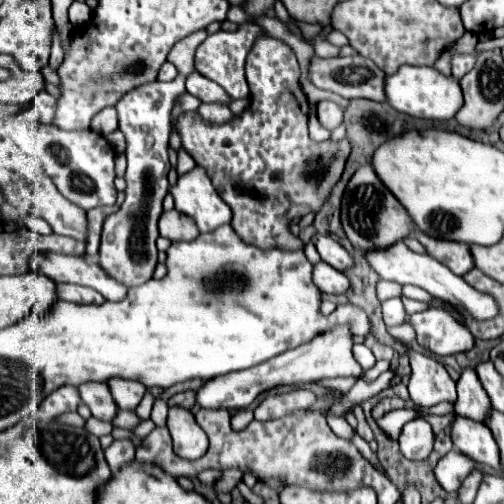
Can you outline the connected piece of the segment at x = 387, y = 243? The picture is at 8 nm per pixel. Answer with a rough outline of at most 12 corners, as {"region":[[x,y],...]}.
{"region":[[372,166],[342,198],[342,226],[358,252],[414,236],[414,220]]}

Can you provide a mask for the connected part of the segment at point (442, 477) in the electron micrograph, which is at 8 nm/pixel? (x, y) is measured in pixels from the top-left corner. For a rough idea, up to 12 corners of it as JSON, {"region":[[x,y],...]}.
{"region":[[460,452],[438,460],[434,476],[446,492],[456,492],[474,470]]}

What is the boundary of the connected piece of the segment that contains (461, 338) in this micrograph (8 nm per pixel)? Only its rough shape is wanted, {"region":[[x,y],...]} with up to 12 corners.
{"region":[[440,308],[412,314],[418,344],[438,356],[470,350],[470,330]]}

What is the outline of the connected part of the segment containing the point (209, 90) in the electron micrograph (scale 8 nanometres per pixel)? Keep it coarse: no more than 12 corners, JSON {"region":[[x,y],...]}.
{"region":[[200,72],[186,76],[186,90],[202,102],[230,102],[218,84]]}

